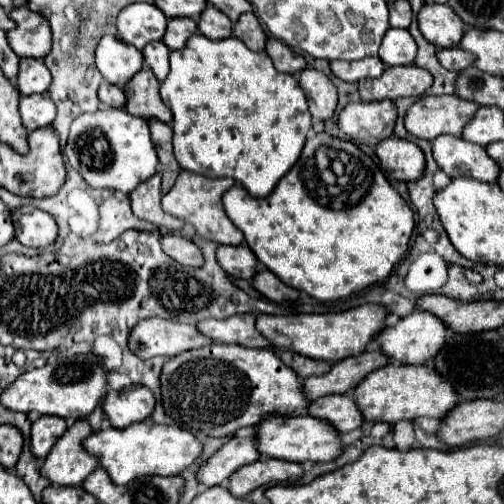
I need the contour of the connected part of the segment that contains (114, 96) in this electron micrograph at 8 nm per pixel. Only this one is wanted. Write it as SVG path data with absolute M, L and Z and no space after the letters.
M103 81L99 87L99 99L105 107L125 107L125 93L121 87Z

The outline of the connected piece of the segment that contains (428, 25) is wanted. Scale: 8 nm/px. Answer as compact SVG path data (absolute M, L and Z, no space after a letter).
M427 3L419 11L417 21L423 37L429 39L439 49L457 47L465 31L465 23L449 5Z

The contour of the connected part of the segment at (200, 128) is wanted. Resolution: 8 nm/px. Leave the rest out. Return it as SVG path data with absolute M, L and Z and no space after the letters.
M195 33L185 43L185 47L181 51L171 51L171 71L169 71L167 79L161 83L161 97L163 97L163 103L173 111L173 125L171 125L173 131L175 131L173 147L175 147L175 157L177 157L177 163L181 165L181 169L189 169L189 171L205 175L205 177L231 177L231 179L239 181L253 197L265 197L265 195L269 195L275 189L279 179L299 159L299 153L301 153L301 149L305 145L307 131L311 129L311 113L309 113L307 99L305 99L297 79L293 75L279 73L273 67L273 61L269 59L267 53L263 53L263 51L249 51L249 47L245 47L245 43L241 43L241 39L237 39L237 37L213 41L213 39L207 39L201 33Z

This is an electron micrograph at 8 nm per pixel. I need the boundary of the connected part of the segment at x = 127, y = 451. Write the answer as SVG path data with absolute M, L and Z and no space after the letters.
M151 421L133 423L125 429L95 431L83 439L83 449L97 459L97 463L109 473L115 485L125 485L131 479L145 475L179 475L201 453L199 439L177 425L155 425Z

